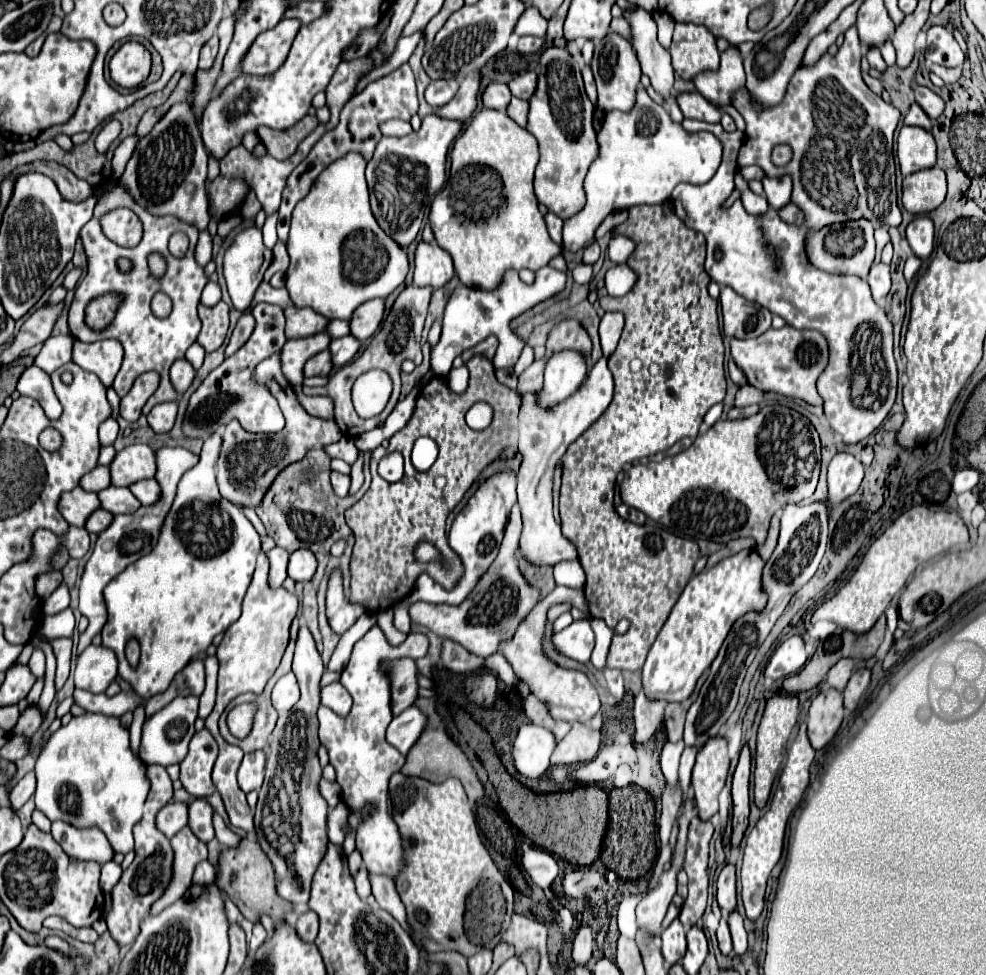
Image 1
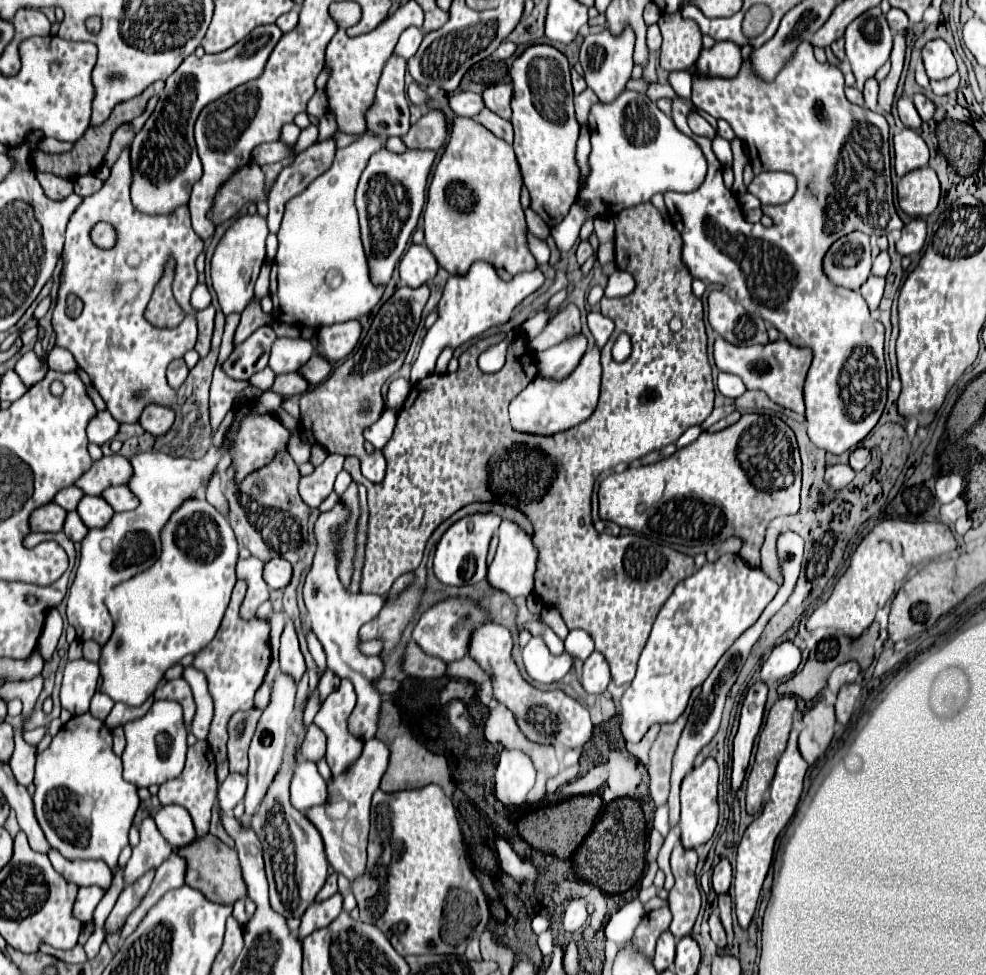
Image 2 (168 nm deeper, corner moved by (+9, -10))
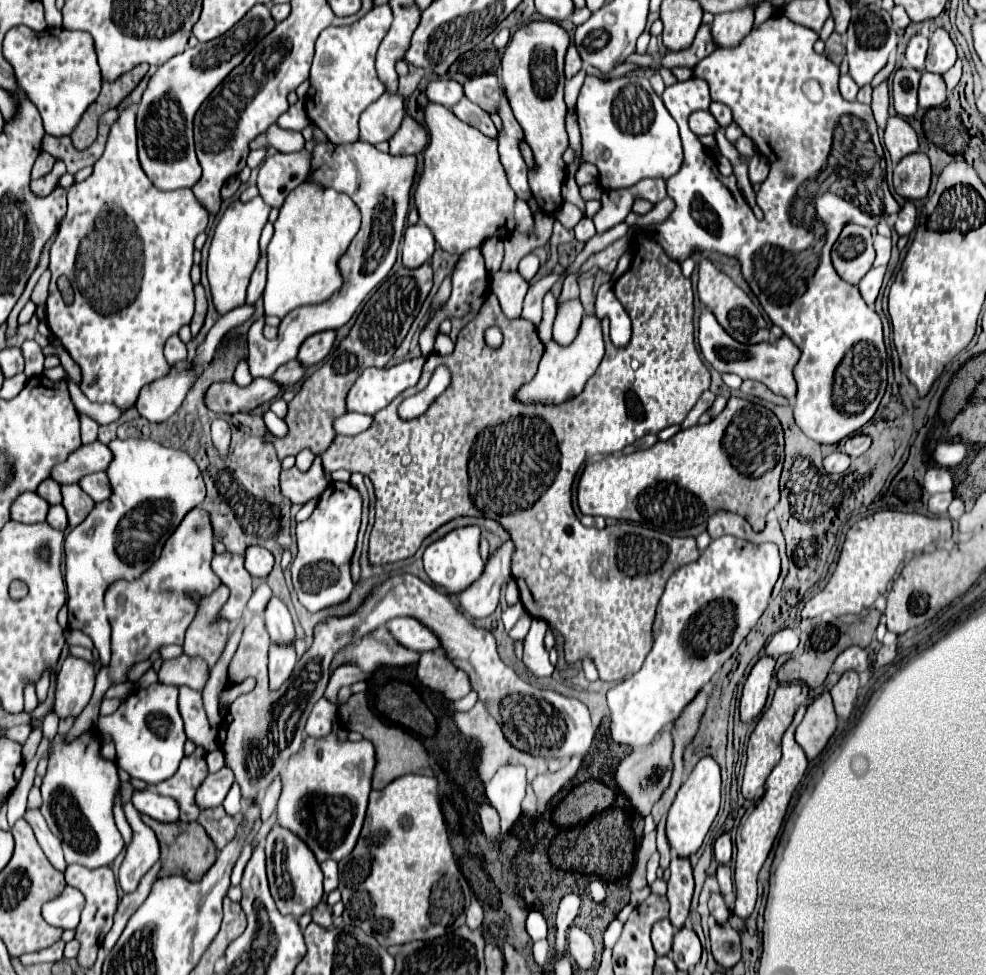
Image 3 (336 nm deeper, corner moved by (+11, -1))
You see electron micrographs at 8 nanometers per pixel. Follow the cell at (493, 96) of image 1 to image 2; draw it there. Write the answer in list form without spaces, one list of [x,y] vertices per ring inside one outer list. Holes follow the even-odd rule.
[[[458,91],[448,95],[448,105],[456,115],[474,117],[482,109],[482,99],[478,93],[472,91]]]

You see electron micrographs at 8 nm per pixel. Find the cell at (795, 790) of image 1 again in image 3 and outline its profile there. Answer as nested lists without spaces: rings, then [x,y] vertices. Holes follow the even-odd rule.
[[[804,706],[798,710],[792,726],[786,730],[786,734],[782,738],[782,760],[778,762],[778,766],[768,776],[762,800],[746,810],[746,814],[742,816],[742,822],[738,826],[738,836],[736,836],[738,854],[736,854],[736,864],[734,864],[734,886],[736,886],[736,908],[734,908],[734,914],[740,916],[740,918],[748,918],[752,914],[752,910],[754,910],[756,896],[758,896],[756,894],[758,872],[760,872],[764,860],[768,858],[768,854],[772,850],[774,838],[776,838],[776,834],[778,834],[778,830],[782,826],[784,816],[786,816],[786,808],[790,804],[790,798],[792,798],[796,786],[800,784],[800,780],[802,780],[802,776],[806,772],[806,766],[808,766],[808,760],[806,760],[806,754],[804,754],[802,746],[796,744],[796,740],[794,740],[794,730],[796,730],[798,722],[802,720],[802,710],[804,710]]]

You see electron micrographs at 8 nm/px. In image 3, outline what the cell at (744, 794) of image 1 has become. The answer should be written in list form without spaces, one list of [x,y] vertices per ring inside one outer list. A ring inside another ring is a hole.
[[[762,656],[754,668],[750,670],[744,692],[740,698],[740,720],[742,722],[752,722],[764,708],[766,698],[768,698],[768,684],[774,672],[776,660],[770,656]]]

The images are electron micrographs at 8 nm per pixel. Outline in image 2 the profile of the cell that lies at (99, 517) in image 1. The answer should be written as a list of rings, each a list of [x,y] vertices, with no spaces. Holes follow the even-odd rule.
[[[72,511],[72,513],[66,515],[66,521],[64,521],[64,529],[62,531],[66,533],[68,539],[72,539],[74,543],[80,543],[80,539],[84,539],[88,527],[78,519],[78,513]]]

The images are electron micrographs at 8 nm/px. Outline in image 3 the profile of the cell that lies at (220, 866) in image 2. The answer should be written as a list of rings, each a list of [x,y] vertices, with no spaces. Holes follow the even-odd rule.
[[[142,816],[142,820],[156,832],[160,850],[162,850],[162,874],[160,876],[174,876],[174,874],[184,874],[188,880],[198,882],[206,870],[212,868],[212,862],[216,862],[216,846],[206,834],[206,830],[198,822],[174,822],[174,824],[164,824],[156,822],[148,816]]]

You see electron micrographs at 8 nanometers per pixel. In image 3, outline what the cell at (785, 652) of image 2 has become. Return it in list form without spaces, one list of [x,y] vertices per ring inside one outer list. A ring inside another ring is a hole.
[[[784,628],[772,636],[766,646],[766,656],[780,658],[782,654],[792,654],[798,646],[798,634],[792,628]]]

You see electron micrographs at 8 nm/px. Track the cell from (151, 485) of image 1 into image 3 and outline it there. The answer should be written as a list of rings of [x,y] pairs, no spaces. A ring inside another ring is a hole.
[[[96,472],[96,474],[84,476],[78,484],[82,486],[82,490],[84,490],[94,502],[102,502],[102,500],[106,500],[108,496],[112,496],[112,488],[108,486],[108,476],[106,476],[106,472]]]

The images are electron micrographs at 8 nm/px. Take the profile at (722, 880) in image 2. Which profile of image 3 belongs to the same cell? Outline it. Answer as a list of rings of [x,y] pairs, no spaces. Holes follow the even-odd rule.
[[[722,834],[716,844],[714,844],[714,856],[720,864],[730,864],[730,856],[732,856],[732,842],[730,842],[730,834]]]

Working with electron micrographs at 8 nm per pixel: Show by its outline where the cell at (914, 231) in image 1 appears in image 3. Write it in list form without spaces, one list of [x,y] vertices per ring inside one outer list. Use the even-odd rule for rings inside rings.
[[[906,202],[902,206],[894,228],[896,228],[898,236],[910,236],[910,232],[916,228],[916,206],[912,202]]]

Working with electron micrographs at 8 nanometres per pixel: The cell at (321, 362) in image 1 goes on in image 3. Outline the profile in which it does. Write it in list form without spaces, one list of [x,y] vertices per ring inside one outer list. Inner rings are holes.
[[[254,378],[250,386],[240,388],[234,382],[212,384],[206,392],[206,406],[214,412],[252,412],[264,402],[274,400],[284,390],[272,378]]]

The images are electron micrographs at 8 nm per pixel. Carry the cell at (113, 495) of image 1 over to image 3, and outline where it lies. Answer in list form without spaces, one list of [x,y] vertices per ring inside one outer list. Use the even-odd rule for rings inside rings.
[[[70,484],[70,486],[62,486],[62,506],[66,508],[68,512],[68,528],[74,528],[78,526],[90,512],[92,512],[92,498],[88,498],[88,494],[84,494],[80,490],[78,484]]]

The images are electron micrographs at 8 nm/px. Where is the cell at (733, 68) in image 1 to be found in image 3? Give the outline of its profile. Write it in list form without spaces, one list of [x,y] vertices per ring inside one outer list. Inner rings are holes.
[[[752,8],[718,14],[712,22],[712,42],[716,42],[718,48],[734,48],[740,40],[744,40],[750,34],[752,20]]]

